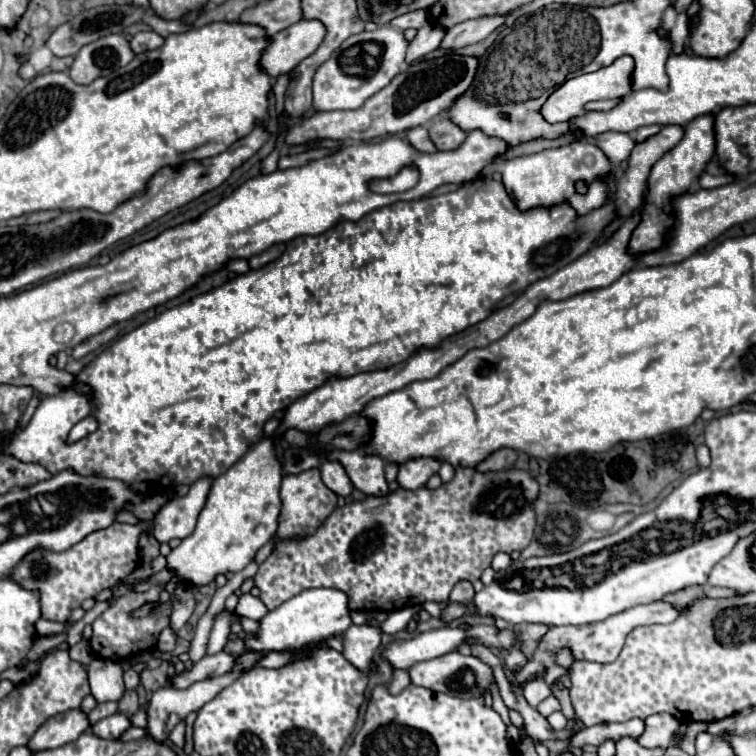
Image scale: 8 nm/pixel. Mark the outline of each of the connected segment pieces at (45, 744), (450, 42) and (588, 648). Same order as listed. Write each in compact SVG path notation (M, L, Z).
M80 708L68 710L64 714L56 714L56 716L48 718L48 722L30 738L28 748L34 752L58 748L68 742L74 742L88 728L90 728L88 714Z
M486 16L486 18L462 22L446 32L440 48L442 50L460 50L468 44L476 44L476 42L484 40L492 30L496 30L502 22L504 22L504 16L490 16L490 18Z
M652 602L652 604L640 604L632 610L624 610L612 618L606 618L602 622L594 622L588 626L550 626L550 630L540 638L538 652L554 652L570 650L574 660L588 660L588 662L614 662L620 656L620 650L624 648L624 638L642 624L668 624L676 620L678 610L666 602Z

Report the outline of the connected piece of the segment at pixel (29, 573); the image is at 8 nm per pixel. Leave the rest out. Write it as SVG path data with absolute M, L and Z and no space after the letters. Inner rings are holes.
M138 520L138 524L122 524L114 522L104 530L94 530L88 538L80 540L76 546L68 550L30 550L8 578L12 582L20 582L26 590L36 590L40 594L40 610L42 618L52 622L66 624L72 610L78 608L86 598L94 598L104 588L114 586L122 578L126 578L140 562L140 534L150 532L150 524Z

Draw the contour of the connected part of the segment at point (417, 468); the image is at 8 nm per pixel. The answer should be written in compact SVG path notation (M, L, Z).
M420 458L410 460L400 466L398 470L398 486L404 486L404 490L418 490L420 486L426 486L426 480L436 474L440 468L438 460L432 458Z

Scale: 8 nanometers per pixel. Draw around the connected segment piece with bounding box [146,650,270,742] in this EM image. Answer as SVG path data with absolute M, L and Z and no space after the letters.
M246 650L246 652L242 652L242 654L236 658L236 670L228 670L228 674L222 674L220 678L208 678L208 680L202 680L202 682L194 682L194 684L192 684L190 688L186 688L186 690L176 690L176 688L170 688L170 686L160 688L160 690L152 696L152 700L150 700L150 704L148 704L146 736L148 736L148 738L160 738L160 742L166 742L168 736L170 736L170 732L174 730L174 726L176 726L178 722L182 722L190 712L200 710L200 708L202 708L206 702L210 702L222 688L230 686L230 684L232 684L236 678L240 678L246 670L250 670L252 666L256 666L264 654L270 654L270 652L268 652L268 650L260 650L260 652L256 652L256 650Z

